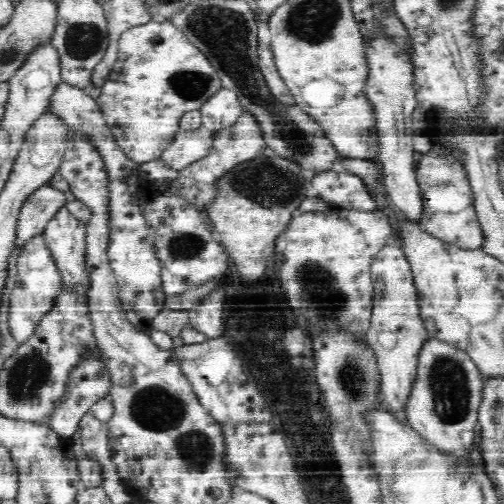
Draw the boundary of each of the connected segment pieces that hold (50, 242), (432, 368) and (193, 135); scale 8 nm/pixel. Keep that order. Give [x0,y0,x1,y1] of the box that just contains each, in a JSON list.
[[41,208,93,300],[408,339,487,458],[159,124,215,170]]

